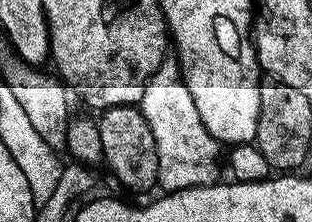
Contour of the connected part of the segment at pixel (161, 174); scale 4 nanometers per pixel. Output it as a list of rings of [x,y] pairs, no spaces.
[[[173,52],[163,56],[161,66],[143,88],[139,109],[146,124],[153,131],[157,145],[158,178],[156,183],[162,191],[180,192],[181,189],[203,188],[218,181],[217,160],[220,145],[213,139],[194,105],[193,96],[183,84],[179,57]]]

